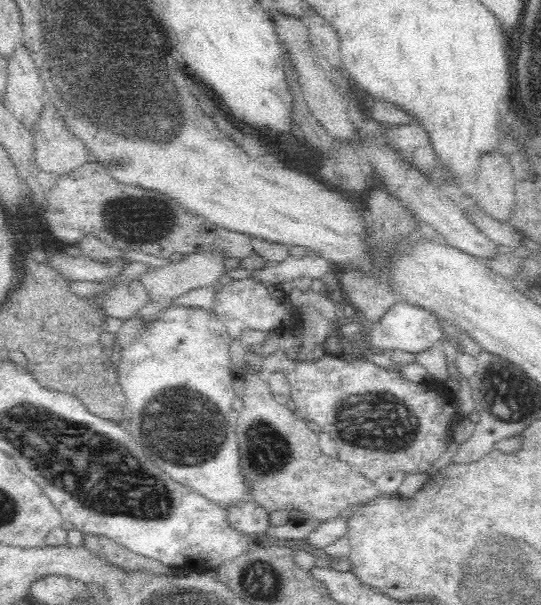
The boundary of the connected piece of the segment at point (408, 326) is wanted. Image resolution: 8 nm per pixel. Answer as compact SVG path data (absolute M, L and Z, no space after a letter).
M404 300L398 301L390 307L390 310L384 314L377 325L371 328L373 338L373 351L389 351L392 349L412 352L418 354L430 348L438 346L441 340L445 339L444 328L440 318L434 313L423 308L408 304Z

